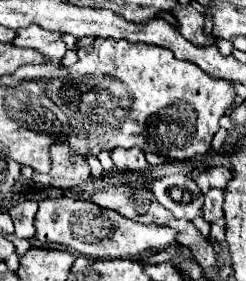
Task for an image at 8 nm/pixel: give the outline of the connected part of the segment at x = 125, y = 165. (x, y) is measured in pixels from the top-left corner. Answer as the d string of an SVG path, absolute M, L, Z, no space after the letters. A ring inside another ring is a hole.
M115 147L111 151L111 159L115 167L119 167L121 171L141 171L141 165L147 165L145 153L139 147L131 147L131 149Z

